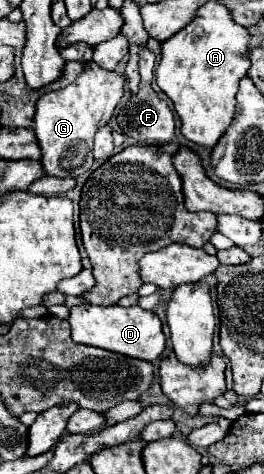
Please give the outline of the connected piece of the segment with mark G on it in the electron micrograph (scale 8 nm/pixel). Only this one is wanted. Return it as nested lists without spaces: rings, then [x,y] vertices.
[[[95,61],[83,63],[81,75],[59,91],[45,93],[37,99],[35,111],[35,135],[43,151],[43,169],[53,177],[79,177],[93,165],[93,137],[107,125],[125,91],[125,75],[107,71]]]

